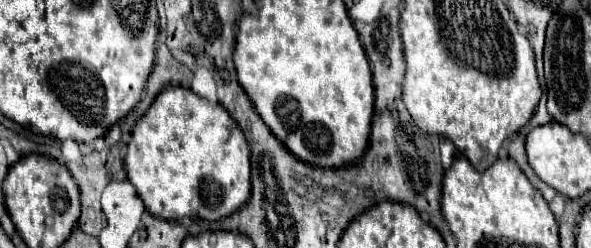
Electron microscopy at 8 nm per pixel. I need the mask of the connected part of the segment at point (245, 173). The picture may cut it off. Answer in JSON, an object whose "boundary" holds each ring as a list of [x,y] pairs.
{"boundary":[[[165,86],[149,110],[139,118],[131,132],[125,156],[129,182],[143,198],[147,210],[163,220],[201,218],[219,220],[237,212],[251,196],[251,150],[235,120],[227,110],[207,98],[197,96],[191,88]]]}

